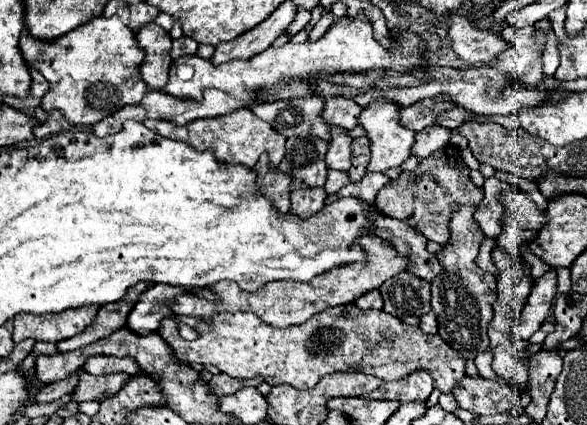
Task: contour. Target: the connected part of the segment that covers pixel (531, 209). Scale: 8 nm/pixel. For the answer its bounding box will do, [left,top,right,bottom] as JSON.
[497,189,545,261]

